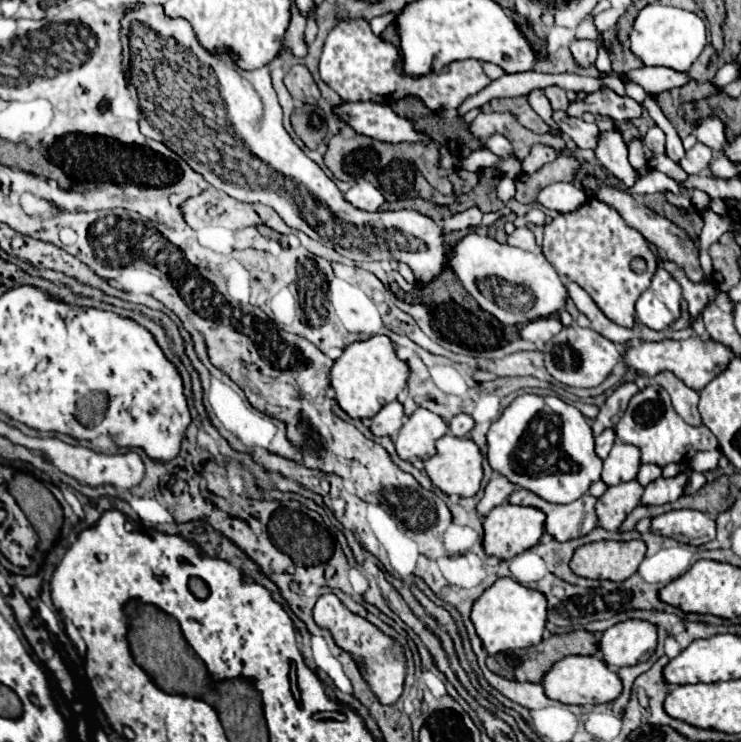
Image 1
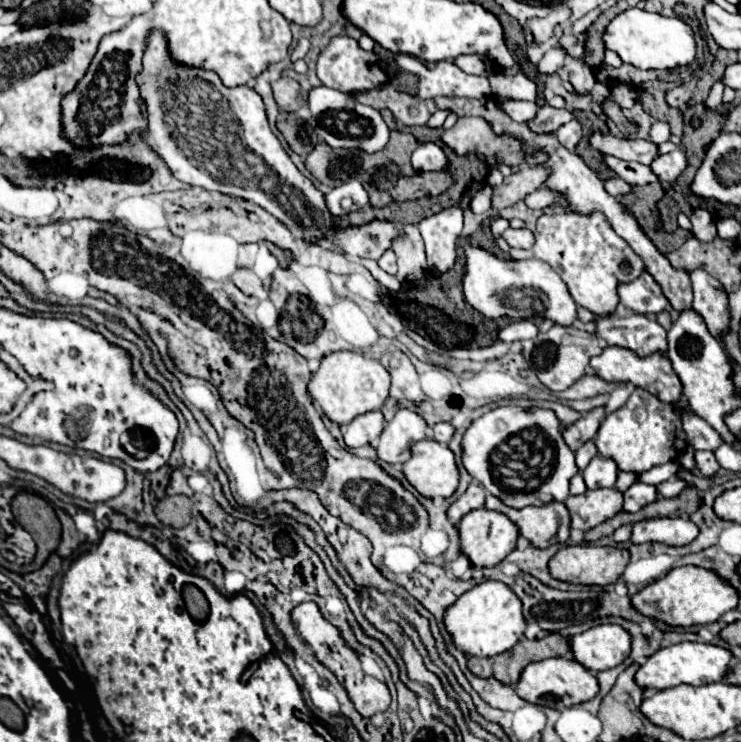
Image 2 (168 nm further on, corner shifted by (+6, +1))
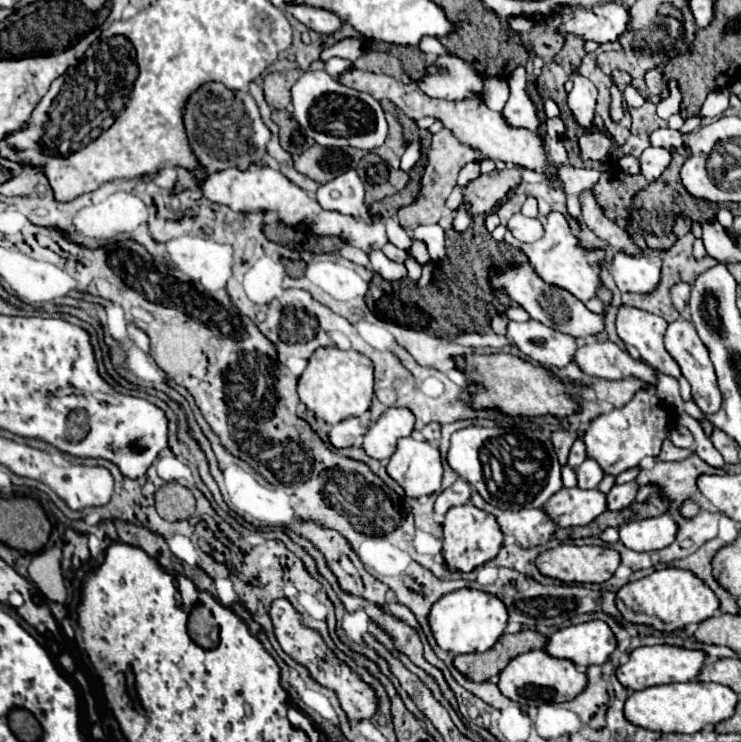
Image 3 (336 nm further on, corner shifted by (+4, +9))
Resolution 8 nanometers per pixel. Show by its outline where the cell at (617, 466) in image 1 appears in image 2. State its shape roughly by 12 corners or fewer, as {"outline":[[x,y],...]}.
{"outline":[[594,456],[582,472],[590,490],[612,488],[618,478],[614,460]]}

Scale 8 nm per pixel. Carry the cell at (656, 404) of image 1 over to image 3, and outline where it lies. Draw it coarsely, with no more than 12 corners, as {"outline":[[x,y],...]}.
{"outline":[[654,386],[586,428],[586,456],[618,476],[672,428]]}

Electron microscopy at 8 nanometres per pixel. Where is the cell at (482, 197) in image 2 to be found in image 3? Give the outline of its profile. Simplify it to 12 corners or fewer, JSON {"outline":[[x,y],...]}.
{"outline":[[464,206],[452,222],[452,230],[464,232],[470,224],[470,214]]}

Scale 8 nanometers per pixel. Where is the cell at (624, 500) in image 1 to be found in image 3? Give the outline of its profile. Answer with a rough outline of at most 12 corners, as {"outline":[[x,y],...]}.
{"outline":[[562,488],[544,512],[558,528],[586,526],[606,510],[600,490]]}

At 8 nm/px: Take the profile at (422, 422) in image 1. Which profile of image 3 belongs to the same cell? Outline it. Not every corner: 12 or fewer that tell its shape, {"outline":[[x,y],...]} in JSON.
{"outline":[[388,408],[366,432],[362,448],[388,460],[410,436],[414,414]]}

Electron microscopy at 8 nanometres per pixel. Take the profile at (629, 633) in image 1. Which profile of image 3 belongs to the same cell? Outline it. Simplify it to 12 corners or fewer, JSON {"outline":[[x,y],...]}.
{"outline":[[602,620],[556,630],[544,652],[604,664],[616,638]]}

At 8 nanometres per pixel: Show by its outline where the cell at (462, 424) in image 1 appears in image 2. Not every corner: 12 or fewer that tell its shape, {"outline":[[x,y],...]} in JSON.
{"outline":[[438,422],[432,428],[434,440],[448,444],[454,436],[450,422]]}

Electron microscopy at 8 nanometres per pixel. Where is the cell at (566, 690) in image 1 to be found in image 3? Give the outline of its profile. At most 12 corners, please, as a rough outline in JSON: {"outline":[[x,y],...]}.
{"outline":[[544,650],[510,660],[496,686],[518,704],[566,702],[586,674]]}

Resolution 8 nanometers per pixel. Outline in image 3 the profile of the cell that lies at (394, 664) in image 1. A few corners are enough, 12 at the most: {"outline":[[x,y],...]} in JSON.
{"outline":[[286,598],[270,604],[282,650],[336,692],[350,722],[376,714],[376,694],[300,622]]}

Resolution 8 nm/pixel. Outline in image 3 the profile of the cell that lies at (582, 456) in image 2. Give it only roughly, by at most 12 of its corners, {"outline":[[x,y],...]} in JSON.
{"outline":[[574,440],[570,448],[568,464],[572,468],[586,460],[584,442]]}

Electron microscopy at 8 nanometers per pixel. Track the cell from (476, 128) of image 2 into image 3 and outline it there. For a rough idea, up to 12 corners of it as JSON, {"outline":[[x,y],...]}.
{"outline":[[450,130],[432,136],[414,204],[396,218],[404,230],[438,224],[460,168],[484,156]]}

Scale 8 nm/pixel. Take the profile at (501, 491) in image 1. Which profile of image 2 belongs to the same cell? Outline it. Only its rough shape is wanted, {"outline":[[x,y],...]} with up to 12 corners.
{"outline":[[468,486],[462,498],[448,508],[448,520],[458,524],[468,512],[482,508],[484,488]]}

